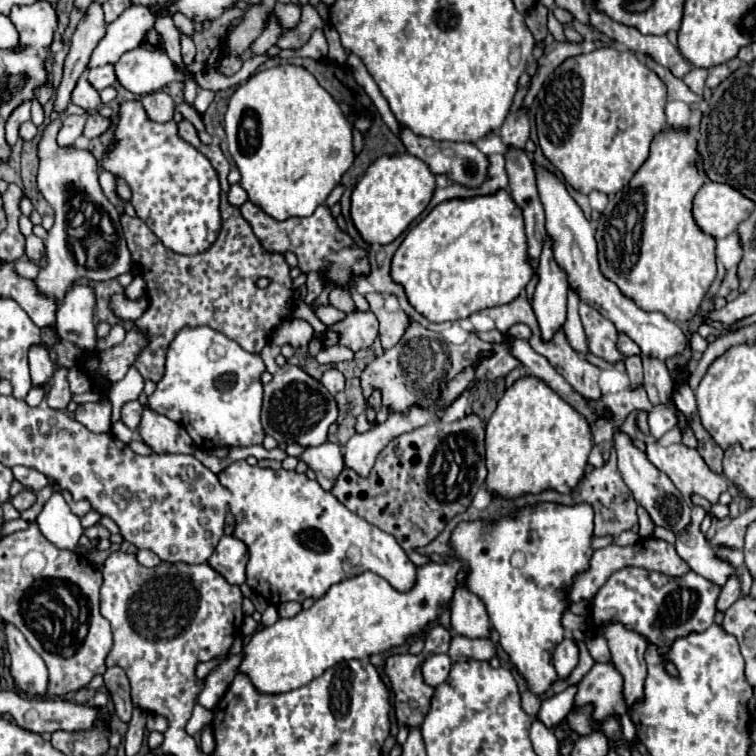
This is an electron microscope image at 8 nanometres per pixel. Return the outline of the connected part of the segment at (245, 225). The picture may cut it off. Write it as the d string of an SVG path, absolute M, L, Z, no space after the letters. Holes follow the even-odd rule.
M189 120L179 124L179 136L203 152L219 174L223 226L209 250L183 256L165 248L141 218L131 218L125 214L121 216L123 232L129 236L129 250L139 252L139 260L135 260L135 264L143 268L143 280L147 282L149 298L147 312L135 320L135 328L141 328L141 332L149 336L149 344L139 352L133 366L145 380L153 382L161 380L167 346L183 326L211 326L241 344L247 352L259 354L273 330L291 316L289 304L293 304L293 278L289 276L289 264L281 254L265 252L249 222L241 216L239 208L227 202L229 162L223 156L219 144L203 144ZM261 278L269 278L271 284L267 288L259 288L257 280Z

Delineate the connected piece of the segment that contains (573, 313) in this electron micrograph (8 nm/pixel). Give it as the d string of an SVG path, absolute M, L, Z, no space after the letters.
M569 290L569 302L567 302L567 320L565 320L563 332L567 334L567 340L569 340L569 344L573 346L573 350L577 350L579 354L585 354L585 352L587 352L585 332L583 332L583 326L581 326L579 314L577 314L577 306L579 306L579 302L581 302L581 300L577 298L577 294Z

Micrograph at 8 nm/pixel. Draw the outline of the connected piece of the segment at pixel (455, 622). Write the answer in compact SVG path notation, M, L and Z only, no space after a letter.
M461 568L457 574L457 588L451 600L451 626L457 634L467 638L487 638L489 632L489 616L483 600L469 592L465 586L467 570Z

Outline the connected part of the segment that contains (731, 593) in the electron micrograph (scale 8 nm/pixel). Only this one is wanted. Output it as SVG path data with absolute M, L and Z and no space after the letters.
M729 578L727 584L721 588L721 594L717 598L717 610L719 612L725 612L729 610L729 606L733 602L737 602L741 598L741 584L737 578Z

